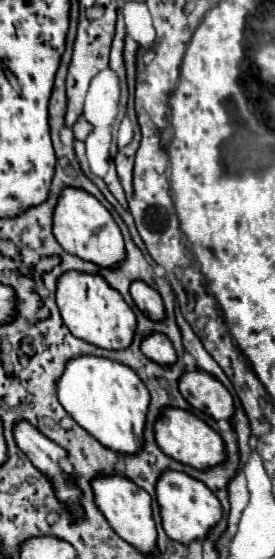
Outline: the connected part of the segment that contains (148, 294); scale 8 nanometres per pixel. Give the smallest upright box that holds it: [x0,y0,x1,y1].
[129,280,165,320]

